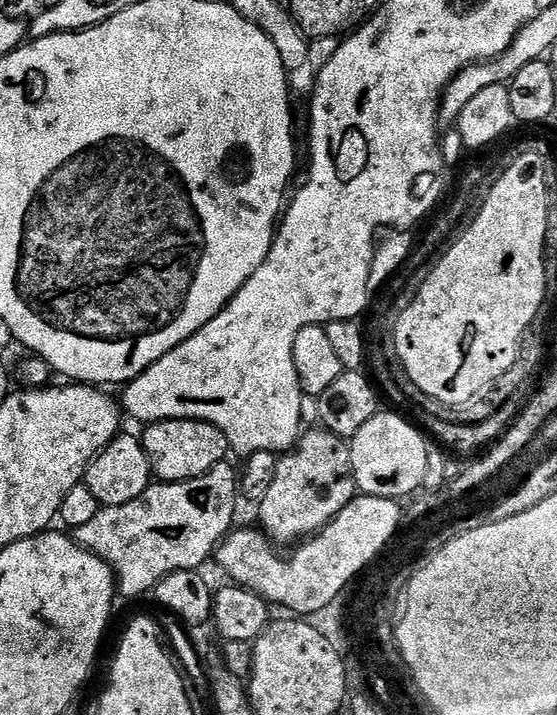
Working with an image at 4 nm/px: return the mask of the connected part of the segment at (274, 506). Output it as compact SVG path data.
M316 426L313 432L305 431L301 435L291 452L277 459L274 482L266 490L266 498L258 502L259 527L277 545L292 546L323 530L357 495L356 479L352 477L351 443Z

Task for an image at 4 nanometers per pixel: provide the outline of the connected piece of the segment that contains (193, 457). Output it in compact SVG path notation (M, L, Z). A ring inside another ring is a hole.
M159 420L156 424L149 424L142 432L142 446L148 455L147 460L152 463L152 474L157 481L165 485L183 484L185 480L199 480L207 477L208 471L215 464L224 460L224 455L229 455L228 439L218 426L207 424L201 420Z

